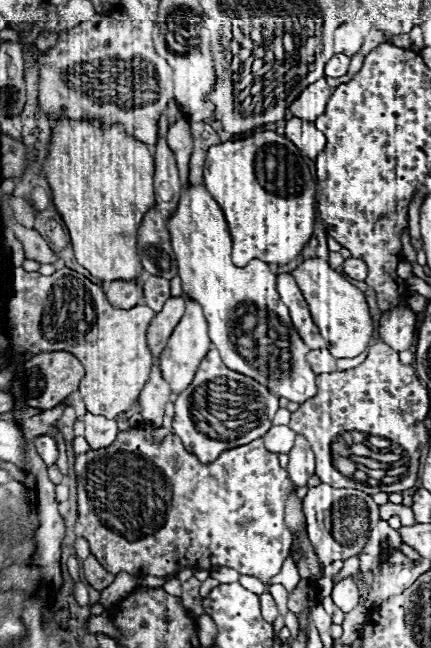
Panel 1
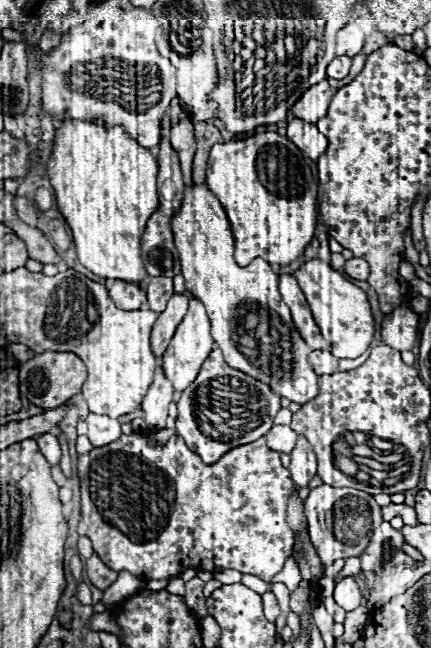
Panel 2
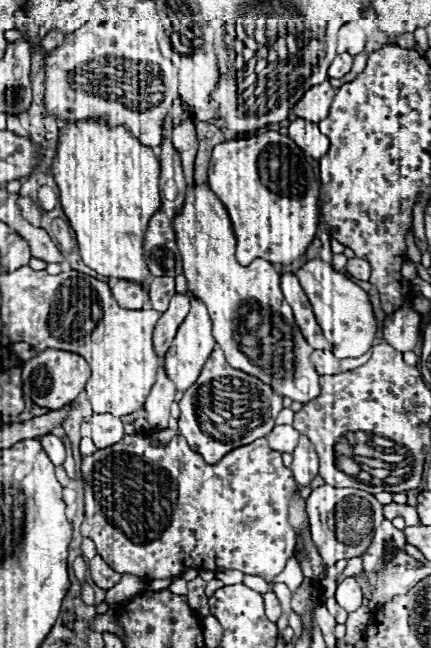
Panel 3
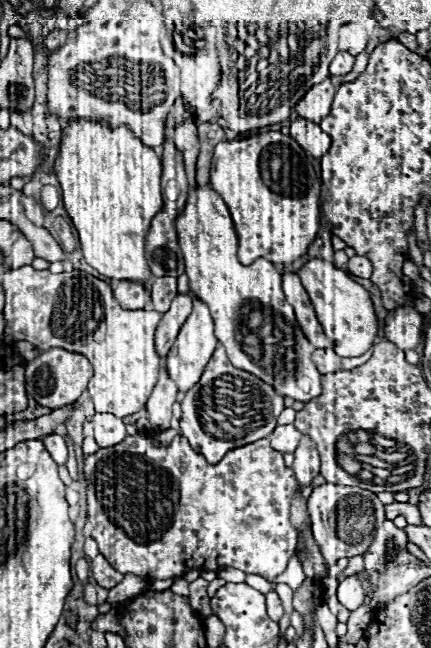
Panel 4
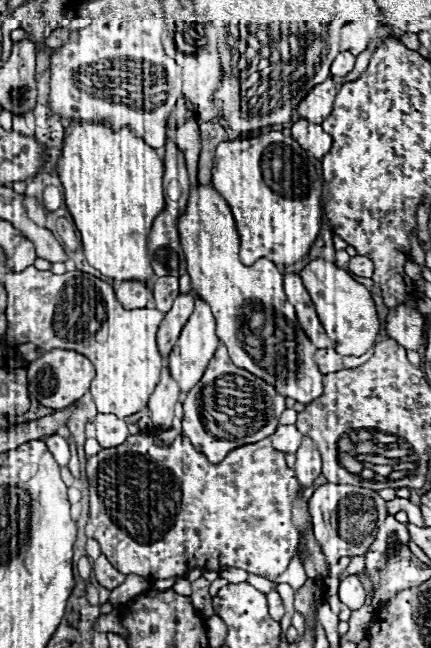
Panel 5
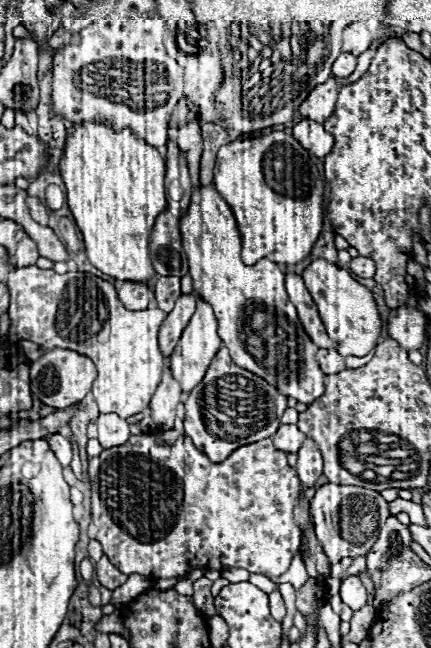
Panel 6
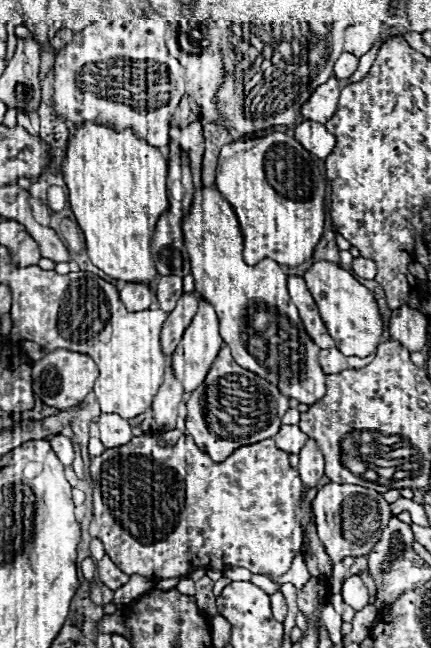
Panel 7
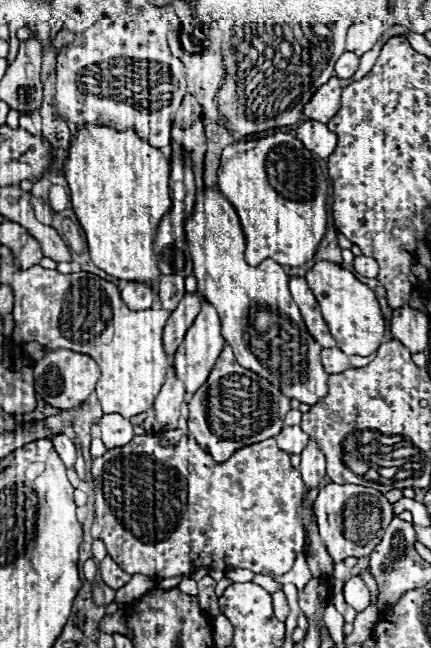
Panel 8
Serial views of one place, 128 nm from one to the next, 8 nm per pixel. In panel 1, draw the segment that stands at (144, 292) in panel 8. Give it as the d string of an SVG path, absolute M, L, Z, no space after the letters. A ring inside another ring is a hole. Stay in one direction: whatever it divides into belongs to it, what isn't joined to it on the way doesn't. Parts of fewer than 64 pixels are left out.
M114 280L108 290L106 298L114 308L132 308L142 298L142 288L134 280Z

